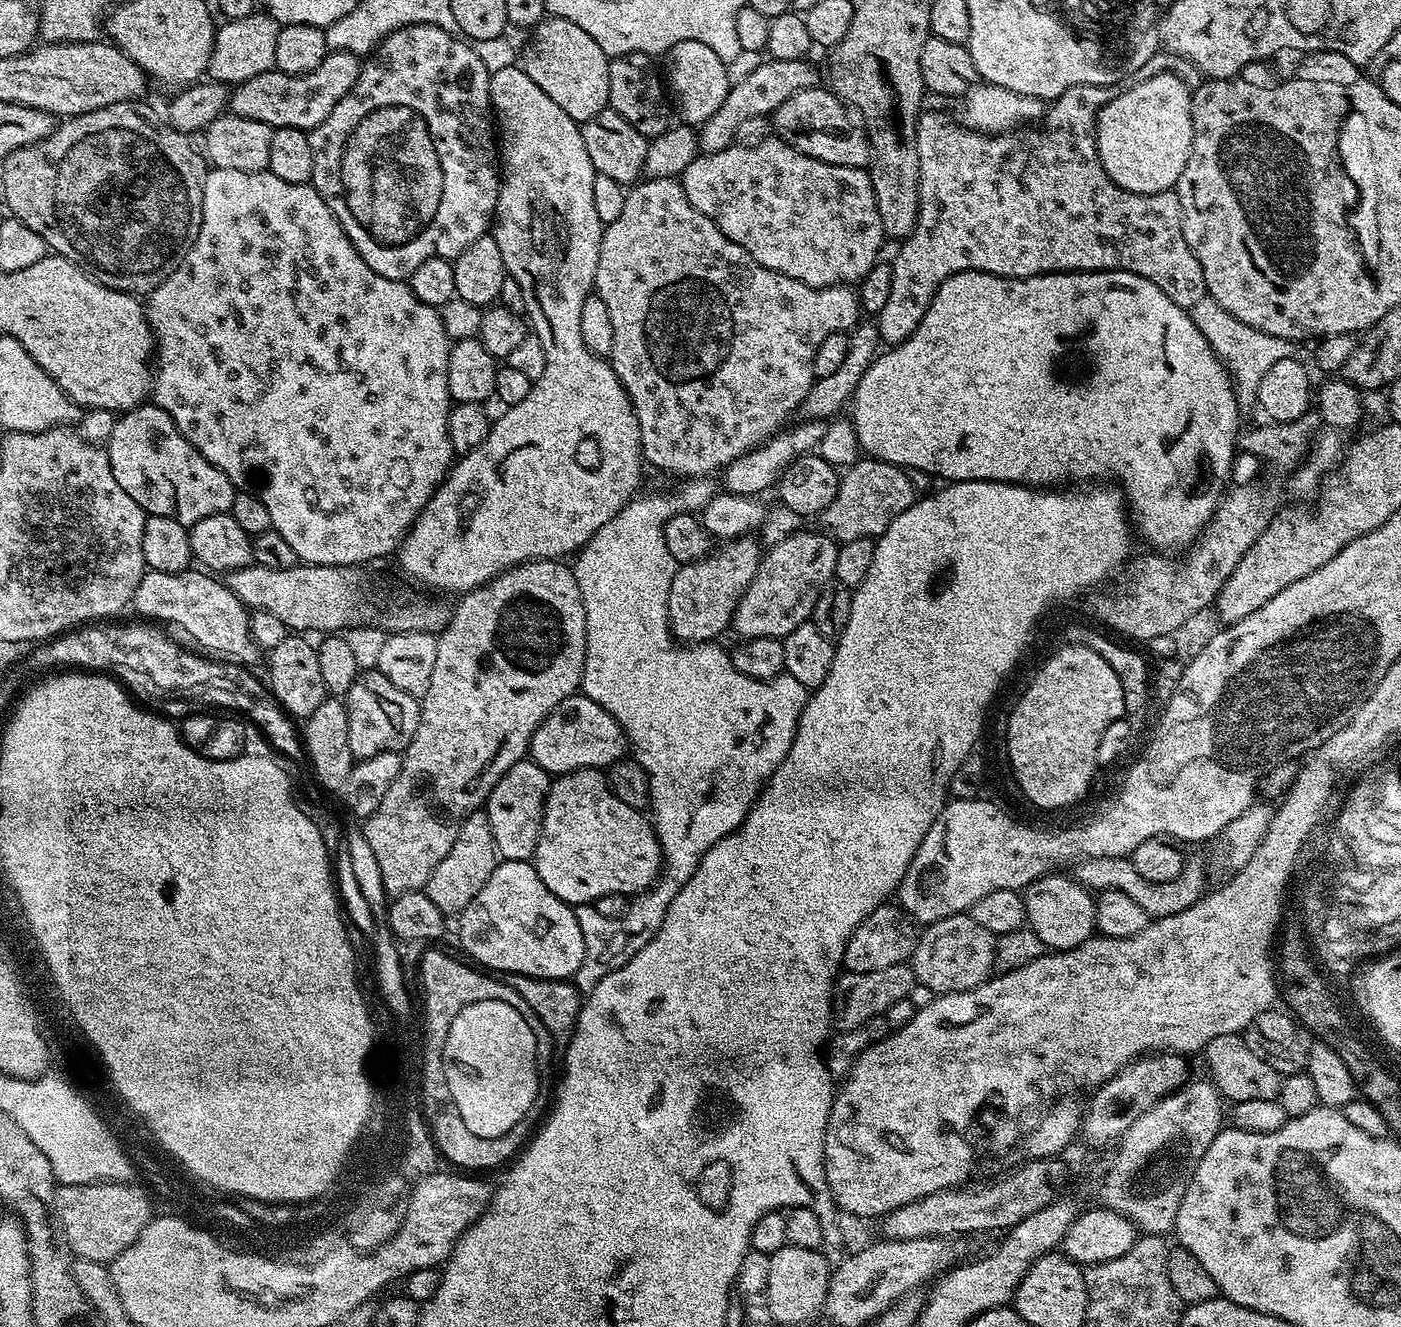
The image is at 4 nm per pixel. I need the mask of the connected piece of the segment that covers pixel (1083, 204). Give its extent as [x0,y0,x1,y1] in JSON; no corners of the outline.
[878,83,1208,346]

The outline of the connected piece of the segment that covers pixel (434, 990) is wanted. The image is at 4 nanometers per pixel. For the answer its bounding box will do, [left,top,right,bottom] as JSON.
[418,950,554,1078]

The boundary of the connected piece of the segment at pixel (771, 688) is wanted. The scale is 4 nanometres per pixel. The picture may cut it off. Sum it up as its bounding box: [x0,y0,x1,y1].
[574,478,810,990]

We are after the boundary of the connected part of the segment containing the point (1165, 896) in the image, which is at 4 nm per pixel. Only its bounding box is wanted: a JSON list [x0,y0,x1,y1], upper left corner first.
[1074,856,1206,918]

